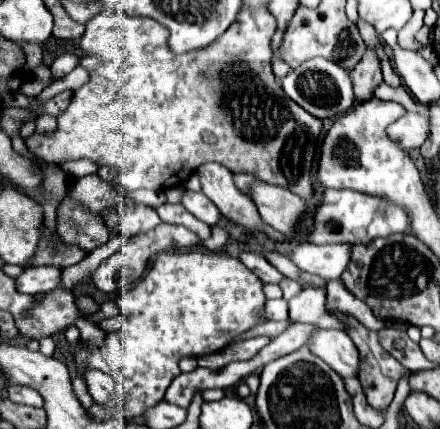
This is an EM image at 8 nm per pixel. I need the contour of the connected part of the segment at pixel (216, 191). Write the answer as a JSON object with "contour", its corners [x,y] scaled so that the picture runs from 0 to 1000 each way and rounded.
{"contour":[[[470,378],[452,387],[443,406],[461,429],[461,452],[498,485],[507,503],[566,531],[570,541],[602,545],[620,564],[652,564],[652,550],[643,550],[639,541],[630,541],[625,531],[616,531],[593,513],[575,466],[539,443],[530,406],[507,382]]]}

